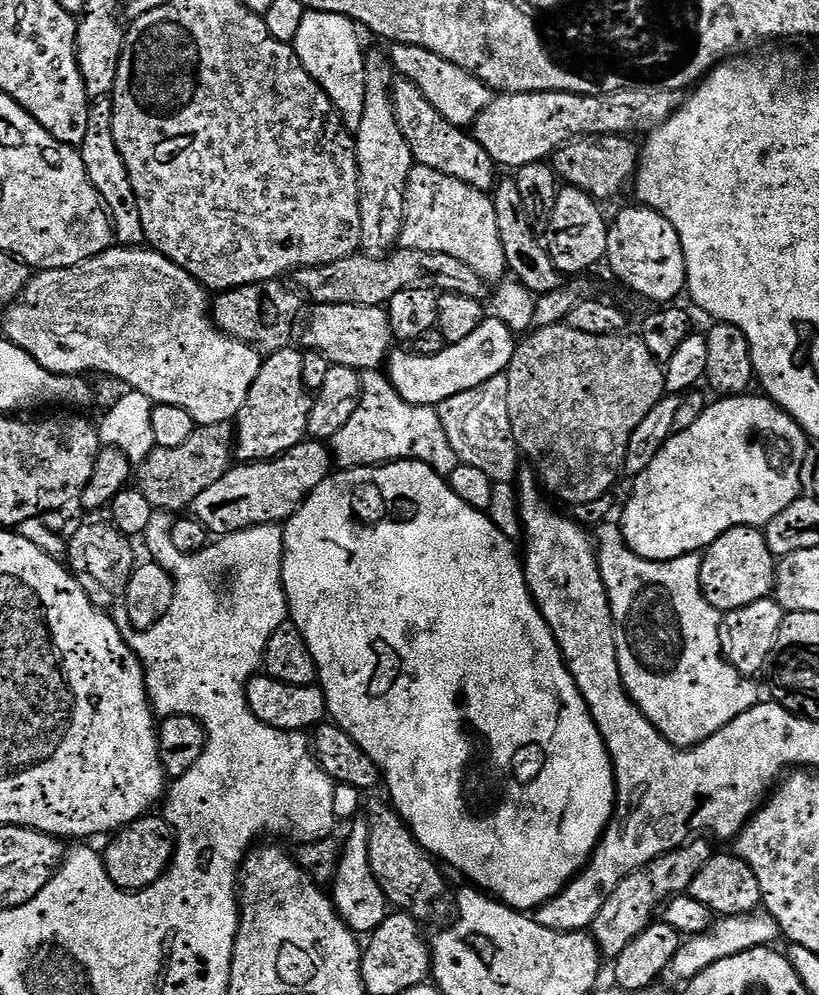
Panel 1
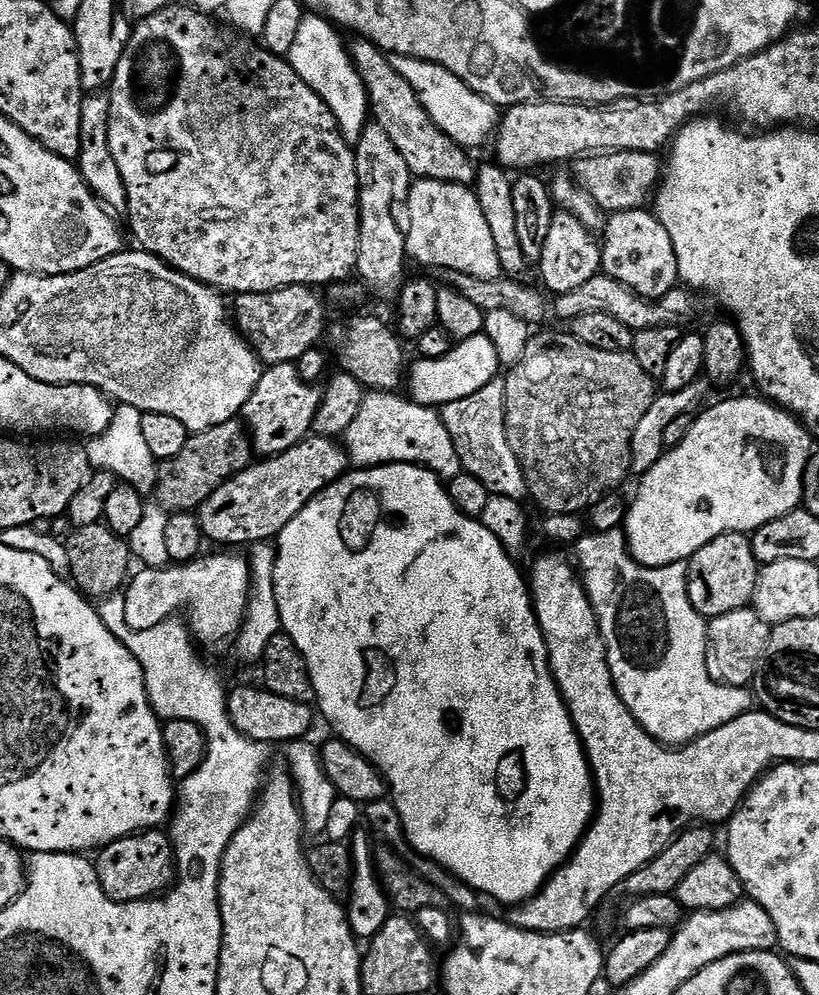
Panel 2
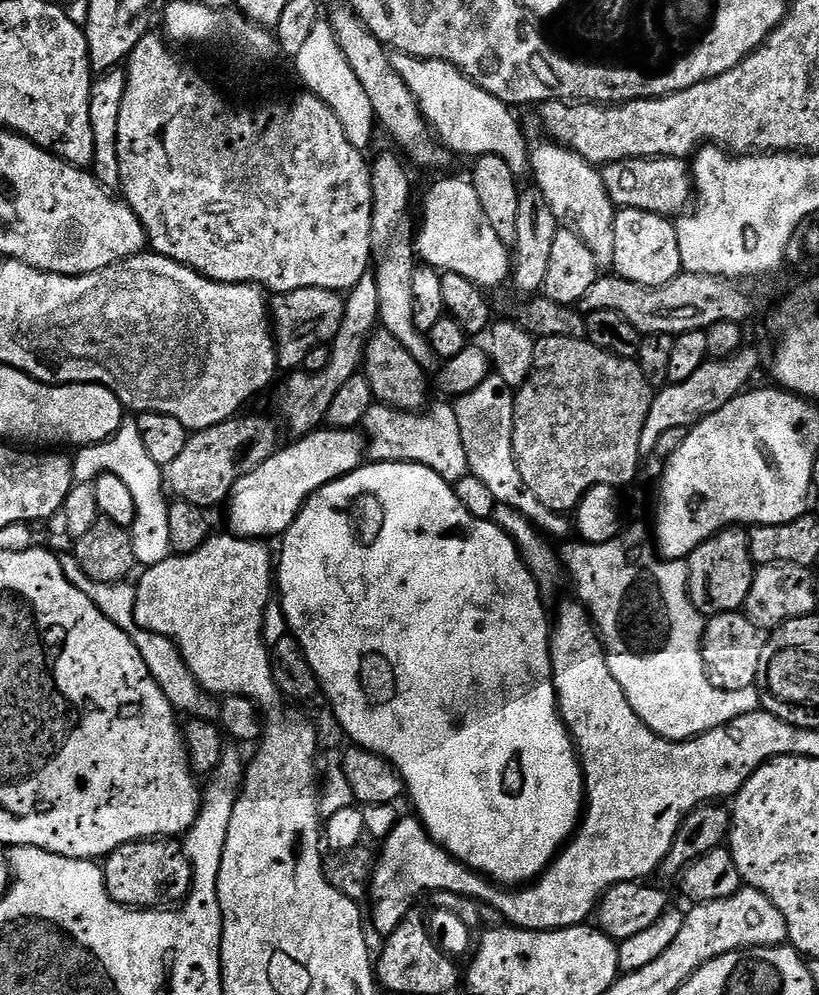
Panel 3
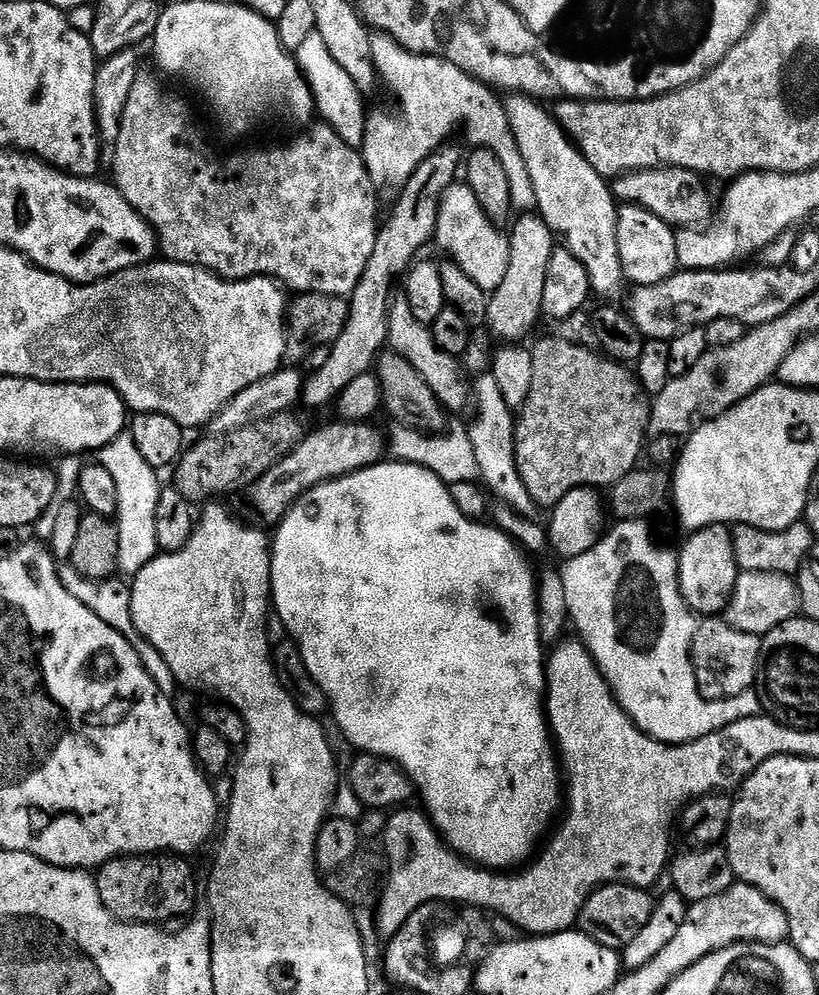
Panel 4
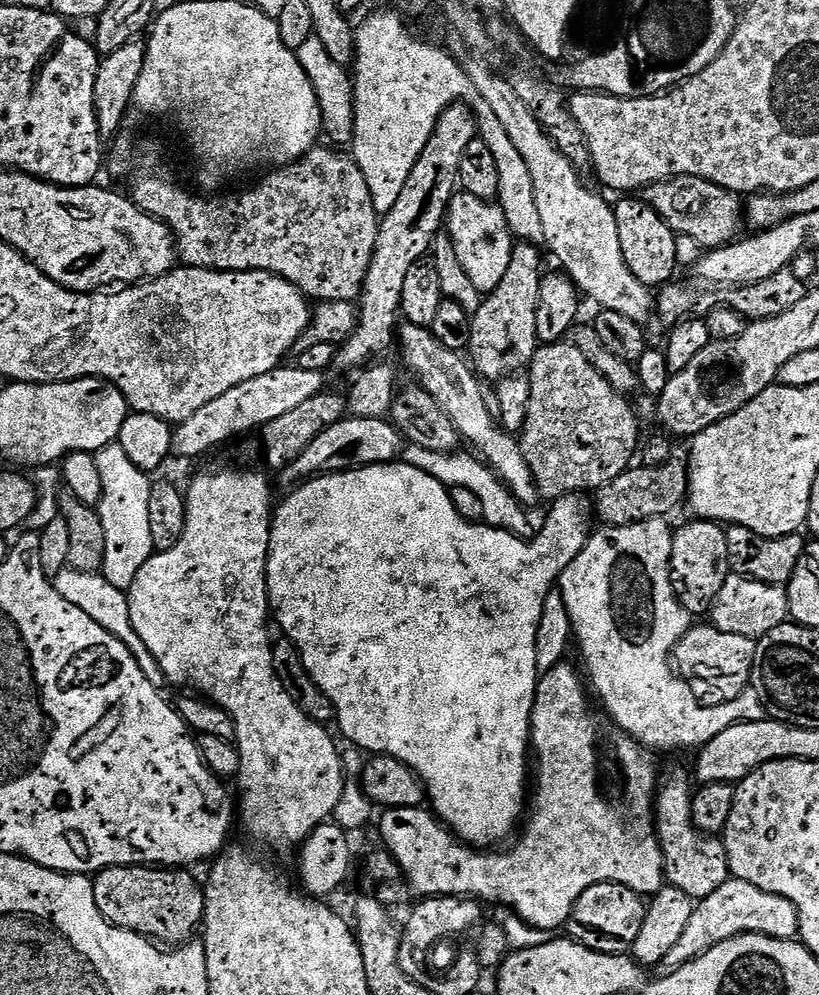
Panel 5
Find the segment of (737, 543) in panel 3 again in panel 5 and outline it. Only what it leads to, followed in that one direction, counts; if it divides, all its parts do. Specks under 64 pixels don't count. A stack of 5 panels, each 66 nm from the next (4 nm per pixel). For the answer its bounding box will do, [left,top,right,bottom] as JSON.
[670,518,732,618]

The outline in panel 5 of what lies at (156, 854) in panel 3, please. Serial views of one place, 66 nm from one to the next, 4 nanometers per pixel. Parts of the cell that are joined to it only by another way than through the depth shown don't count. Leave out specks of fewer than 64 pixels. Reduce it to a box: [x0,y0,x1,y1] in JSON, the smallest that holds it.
[90,864,204,946]

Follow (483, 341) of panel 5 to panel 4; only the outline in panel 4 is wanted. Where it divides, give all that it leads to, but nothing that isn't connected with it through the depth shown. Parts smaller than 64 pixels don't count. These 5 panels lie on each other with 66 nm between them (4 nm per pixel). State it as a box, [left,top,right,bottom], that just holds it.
[484,214,555,344]

